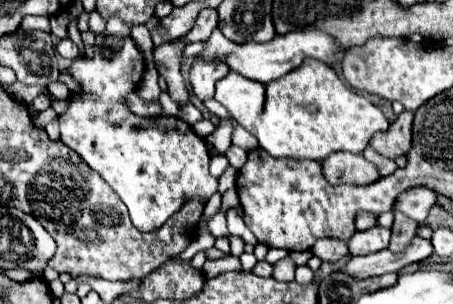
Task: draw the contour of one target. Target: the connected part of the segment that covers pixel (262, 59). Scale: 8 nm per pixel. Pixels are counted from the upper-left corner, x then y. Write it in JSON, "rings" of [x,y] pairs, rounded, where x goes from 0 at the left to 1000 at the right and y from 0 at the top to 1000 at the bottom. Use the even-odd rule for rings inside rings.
{"rings":[[[475,95],[457,135],[457,155],[435,181],[448,194],[488,194],[506,214],[510,234],[550,253],[558,266],[572,273],[594,273],[598,260],[616,260],[620,247],[656,227],[678,188],[687,194],[704,194],[722,214],[744,207],[744,174],[748,174],[753,148],[740,135],[740,122],[722,122],[722,109],[700,102],[700,95],[656,95],[629,115],[607,115],[598,135],[589,141],[514,141],[501,122],[492,122],[488,95]]]}

